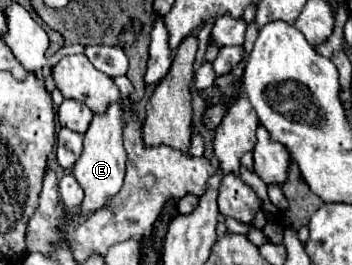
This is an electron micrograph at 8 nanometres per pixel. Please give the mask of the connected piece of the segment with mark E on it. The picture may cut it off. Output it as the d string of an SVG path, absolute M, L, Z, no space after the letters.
M126 75L114 77L116 87L120 87L120 99L110 103L104 113L94 113L94 119L84 133L84 153L76 161L72 173L80 187L84 189L86 197L82 203L82 213L94 213L102 209L110 197L114 197L124 181L124 163L126 163L126 151L122 145L122 131L124 131L124 107L130 103L130 93L134 91L130 79Z

